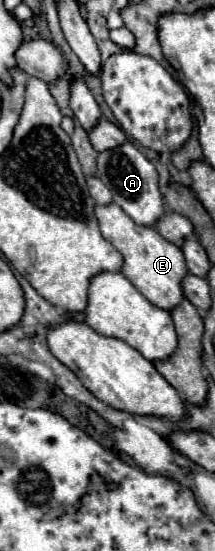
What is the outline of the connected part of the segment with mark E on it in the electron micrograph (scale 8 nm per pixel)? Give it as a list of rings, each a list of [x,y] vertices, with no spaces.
[[[95,205],[95,219],[99,221],[101,235],[123,255],[121,273],[135,285],[135,289],[147,297],[153,305],[171,311],[181,299],[181,279],[187,275],[187,265],[181,249],[171,241],[163,239],[153,227],[135,225],[119,205]]]

